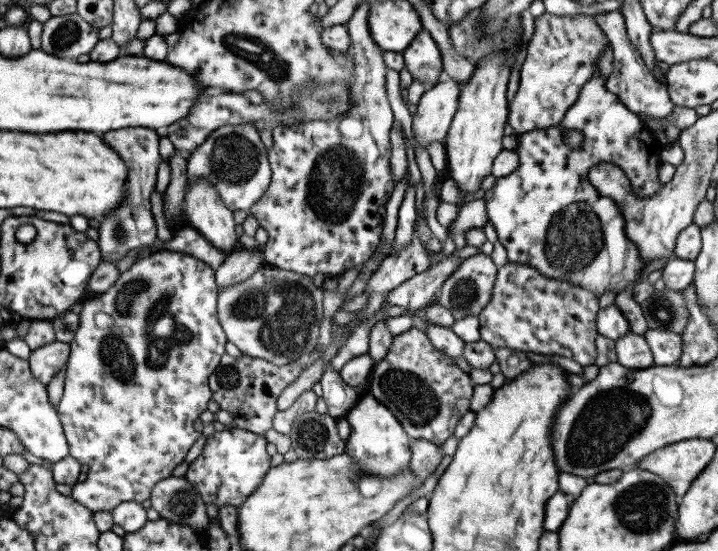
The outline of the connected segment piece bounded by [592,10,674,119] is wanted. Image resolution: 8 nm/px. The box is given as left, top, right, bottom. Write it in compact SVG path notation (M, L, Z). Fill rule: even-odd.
M618 10L601 12L601 14L595 14L592 18L597 22L597 26L601 28L601 32L605 34L605 38L609 40L612 49L613 67L611 67L611 73L605 80L605 89L611 91L627 107L629 112L636 115L643 112L651 118L662 119L671 114L674 104L667 96L665 85L657 83L657 79L651 75L651 71L641 60L641 55L626 35L623 18Z

